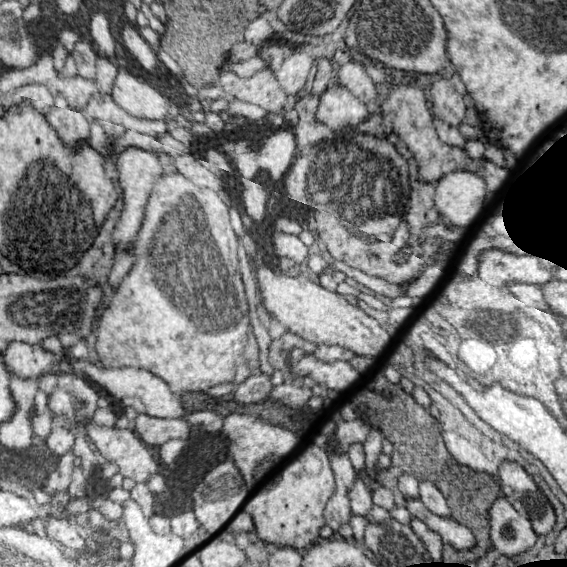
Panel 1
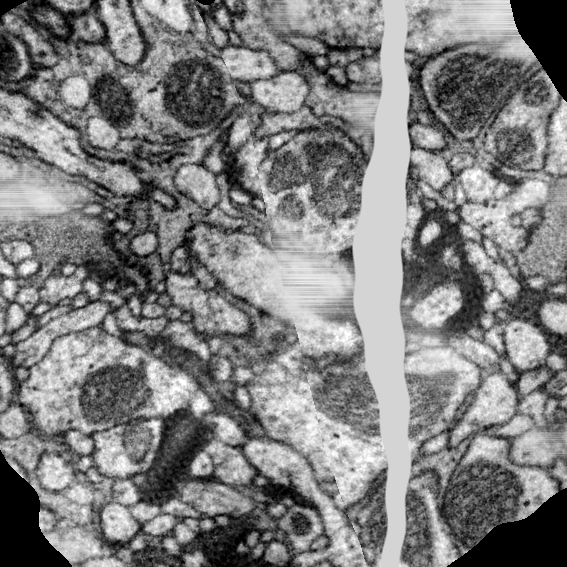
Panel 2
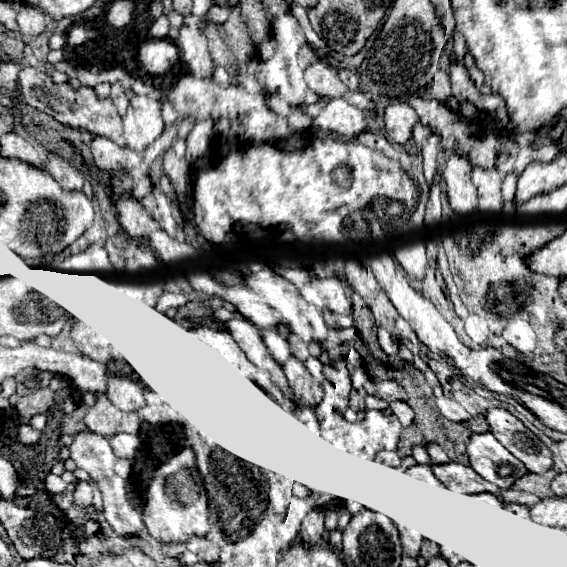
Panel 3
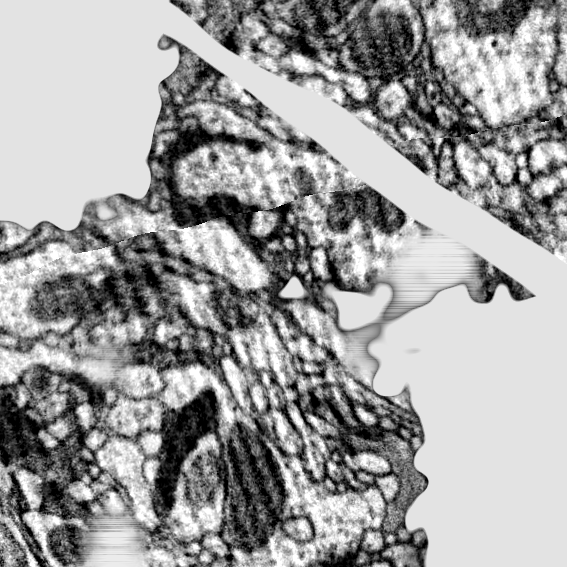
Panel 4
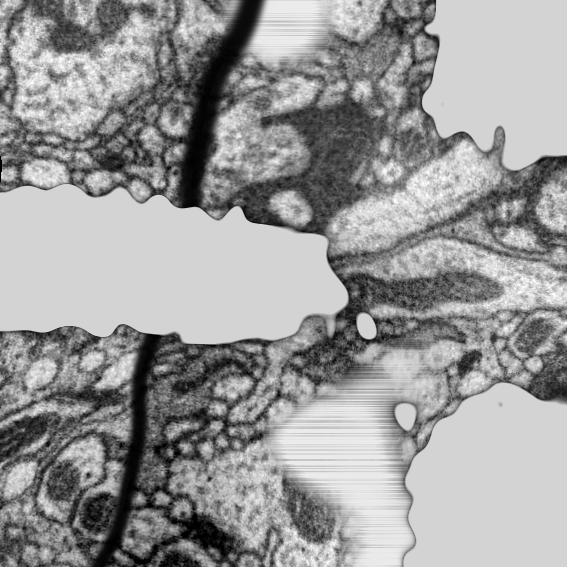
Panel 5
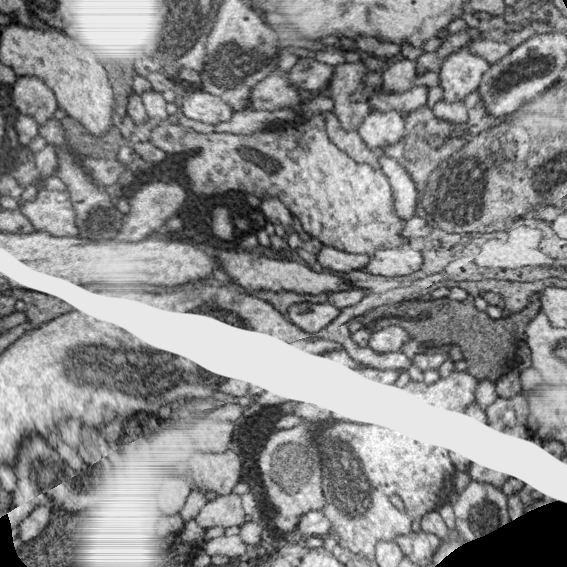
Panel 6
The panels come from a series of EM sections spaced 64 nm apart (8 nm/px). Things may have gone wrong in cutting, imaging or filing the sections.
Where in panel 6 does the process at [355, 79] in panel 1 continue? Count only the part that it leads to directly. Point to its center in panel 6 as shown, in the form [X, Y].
[308, 74]

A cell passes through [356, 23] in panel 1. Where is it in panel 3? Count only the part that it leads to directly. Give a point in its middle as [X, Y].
[411, 51]

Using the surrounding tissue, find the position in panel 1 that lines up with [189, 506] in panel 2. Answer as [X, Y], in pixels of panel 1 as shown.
[140, 484]

